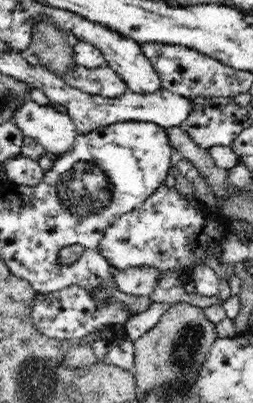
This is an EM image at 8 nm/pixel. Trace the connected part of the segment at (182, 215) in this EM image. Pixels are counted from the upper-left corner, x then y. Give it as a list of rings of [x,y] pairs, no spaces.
[[[163,184],[153,196],[149,197],[140,207],[129,211],[113,220],[113,223],[105,229],[99,243],[100,253],[113,268],[124,271],[128,268],[141,268],[147,266],[155,268],[159,272],[173,271],[179,272],[180,279],[192,279],[196,264],[207,266],[207,251],[209,249],[218,250],[218,258],[221,252],[221,243],[229,233],[236,230],[236,226],[222,214],[214,215],[210,209],[199,201],[189,201],[185,199],[175,187],[166,187]]]

